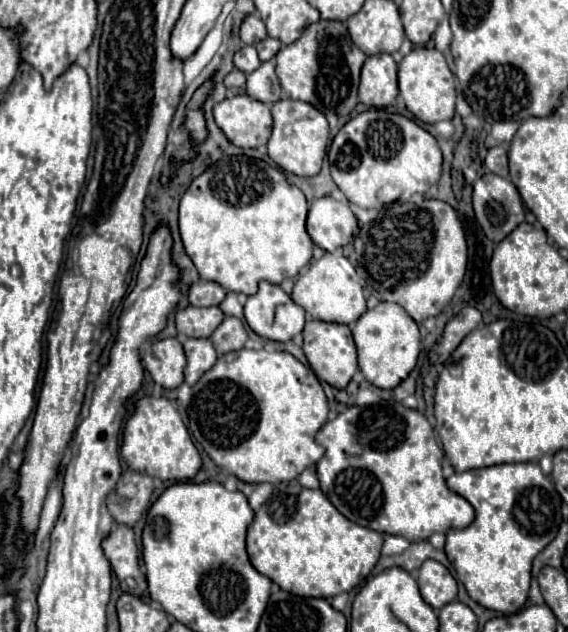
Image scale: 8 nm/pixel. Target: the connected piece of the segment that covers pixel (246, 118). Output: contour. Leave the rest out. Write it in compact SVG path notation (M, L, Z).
M248 94L230 96L214 106L214 120L226 138L240 148L258 148L272 130L270 106Z

